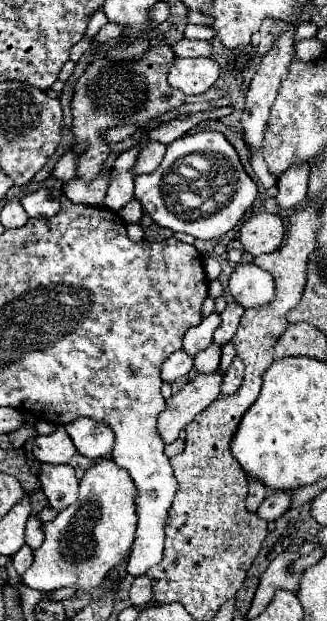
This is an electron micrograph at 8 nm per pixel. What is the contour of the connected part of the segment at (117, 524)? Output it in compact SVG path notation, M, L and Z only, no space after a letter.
M104 459L92 465L80 481L78 501L68 505L66 511L60 511L54 521L42 523L44 543L34 549L34 563L24 573L24 583L38 591L54 591L62 587L72 587L76 591L94 591L100 589L114 567L126 561L130 547L134 543L134 529L136 529L136 485L132 477L116 467L112 459Z

